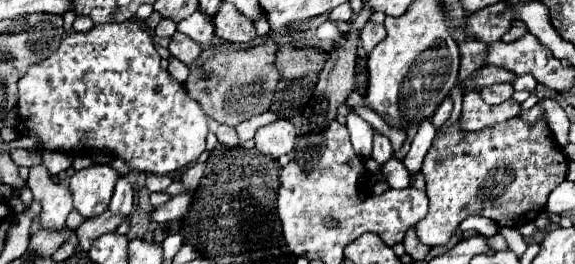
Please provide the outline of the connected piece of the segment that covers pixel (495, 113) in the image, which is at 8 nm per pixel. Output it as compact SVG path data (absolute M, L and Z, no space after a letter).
M467 92L463 96L463 112L461 112L459 124L463 130L483 130L497 122L515 118L519 110L521 106L513 98L505 100L499 106L489 106L483 102L483 98L477 92Z

